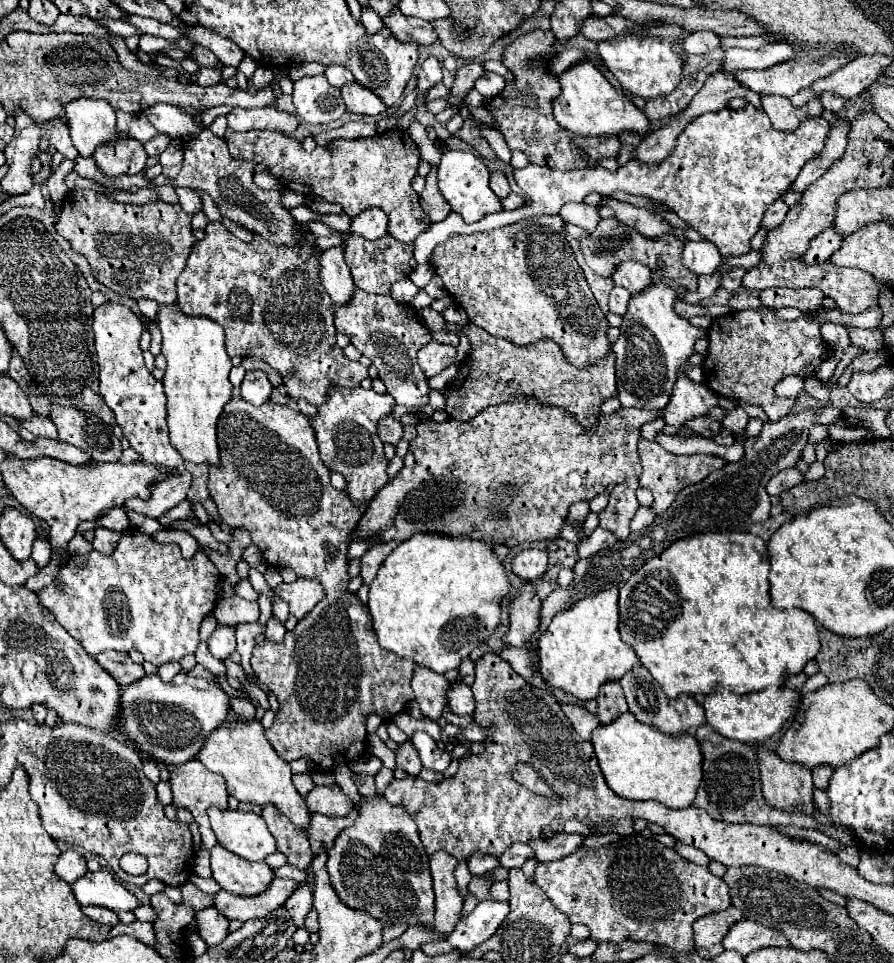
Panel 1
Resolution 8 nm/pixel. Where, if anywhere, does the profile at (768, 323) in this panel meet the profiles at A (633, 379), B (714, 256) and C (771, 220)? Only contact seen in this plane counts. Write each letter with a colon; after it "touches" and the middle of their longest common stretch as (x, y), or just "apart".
A: touches (703, 374)
B: apart
C: apart

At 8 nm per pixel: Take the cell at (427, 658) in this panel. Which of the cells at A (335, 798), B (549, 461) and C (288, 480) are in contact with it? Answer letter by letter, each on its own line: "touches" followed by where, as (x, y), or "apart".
A: apart
B: touches (448, 536)
C: touches (380, 645)

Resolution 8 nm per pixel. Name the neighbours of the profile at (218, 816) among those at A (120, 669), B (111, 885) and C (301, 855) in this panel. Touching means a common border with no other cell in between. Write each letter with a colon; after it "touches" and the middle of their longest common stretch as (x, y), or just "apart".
A: apart
B: apart
C: touches (269, 831)

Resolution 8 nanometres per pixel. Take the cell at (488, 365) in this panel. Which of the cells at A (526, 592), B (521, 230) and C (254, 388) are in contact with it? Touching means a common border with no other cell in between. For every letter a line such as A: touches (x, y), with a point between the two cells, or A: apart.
A: apart
B: touches (535, 342)
C: apart

